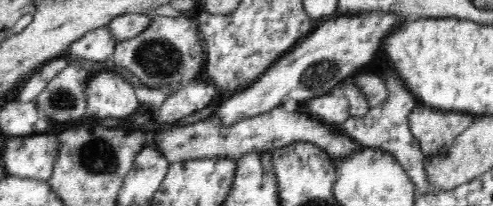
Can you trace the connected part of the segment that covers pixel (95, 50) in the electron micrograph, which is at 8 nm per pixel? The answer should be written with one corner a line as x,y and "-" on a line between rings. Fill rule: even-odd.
108,26
87,32
81,39
69,45
66,55
77,59
91,59
99,63
110,63
114,55
117,39
112,36

